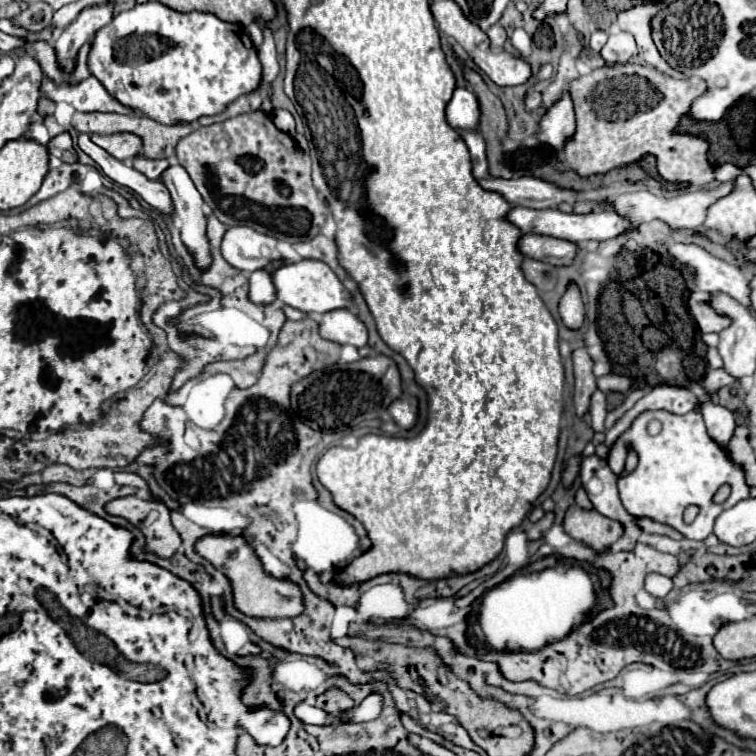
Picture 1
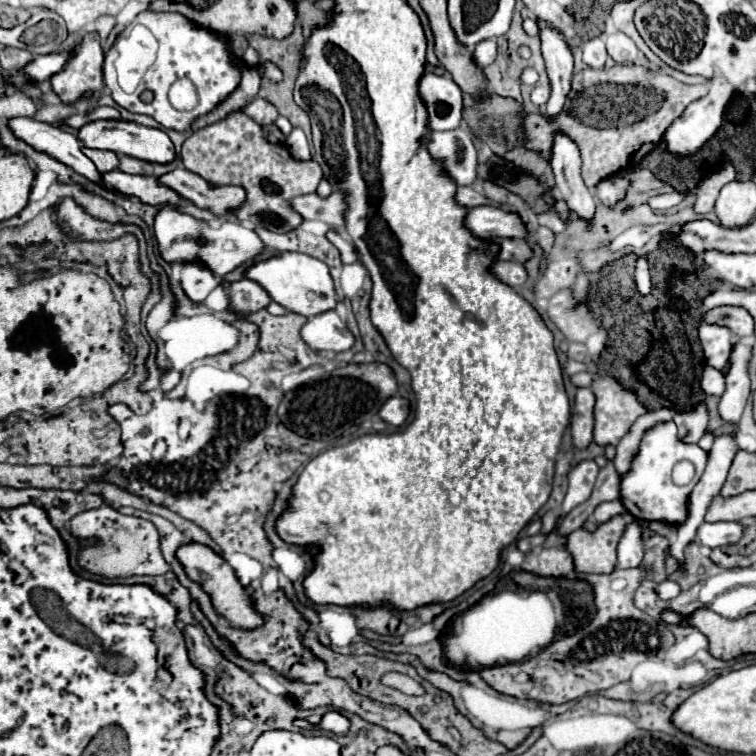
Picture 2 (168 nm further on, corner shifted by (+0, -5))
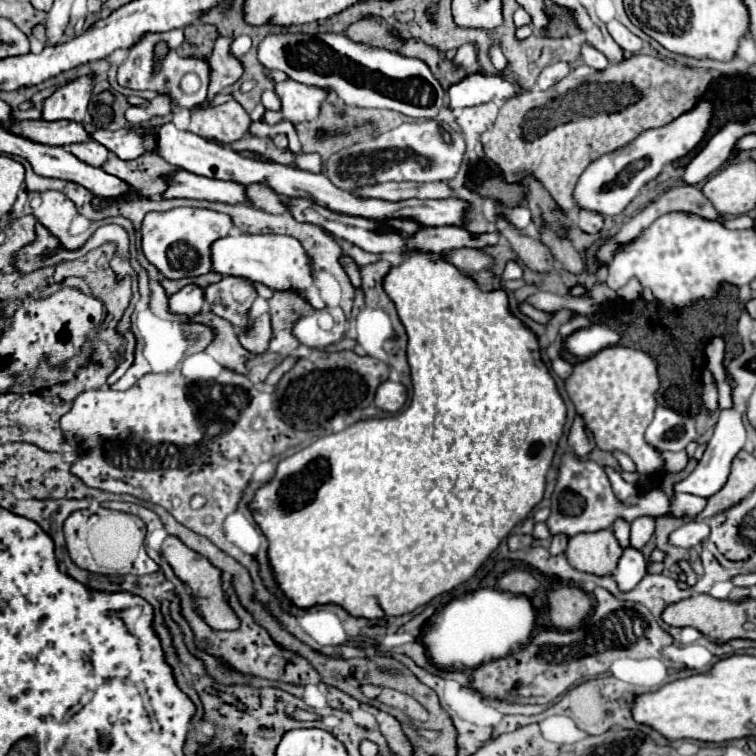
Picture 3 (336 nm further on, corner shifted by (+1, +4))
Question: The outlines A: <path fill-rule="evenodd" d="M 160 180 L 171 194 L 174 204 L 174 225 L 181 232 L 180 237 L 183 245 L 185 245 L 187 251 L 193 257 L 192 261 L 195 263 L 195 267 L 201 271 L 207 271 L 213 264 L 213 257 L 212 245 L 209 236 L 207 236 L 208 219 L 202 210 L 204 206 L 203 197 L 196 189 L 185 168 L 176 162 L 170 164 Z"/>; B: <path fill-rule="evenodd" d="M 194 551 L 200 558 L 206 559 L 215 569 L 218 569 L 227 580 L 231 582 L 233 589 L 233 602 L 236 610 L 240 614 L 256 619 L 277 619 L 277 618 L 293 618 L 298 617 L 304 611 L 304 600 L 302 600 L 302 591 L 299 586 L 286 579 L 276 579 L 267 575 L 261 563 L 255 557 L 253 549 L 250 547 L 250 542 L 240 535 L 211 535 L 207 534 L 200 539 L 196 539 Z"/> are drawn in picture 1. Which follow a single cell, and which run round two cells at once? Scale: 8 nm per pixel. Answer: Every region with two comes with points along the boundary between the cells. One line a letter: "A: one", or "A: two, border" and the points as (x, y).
A: one
B: one

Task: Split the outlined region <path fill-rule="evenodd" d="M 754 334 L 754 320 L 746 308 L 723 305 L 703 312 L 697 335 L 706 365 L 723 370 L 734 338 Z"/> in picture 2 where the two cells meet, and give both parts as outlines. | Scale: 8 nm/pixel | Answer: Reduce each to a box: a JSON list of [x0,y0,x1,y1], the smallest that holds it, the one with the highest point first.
[[702,305,754,338],[697,319,733,370]]

